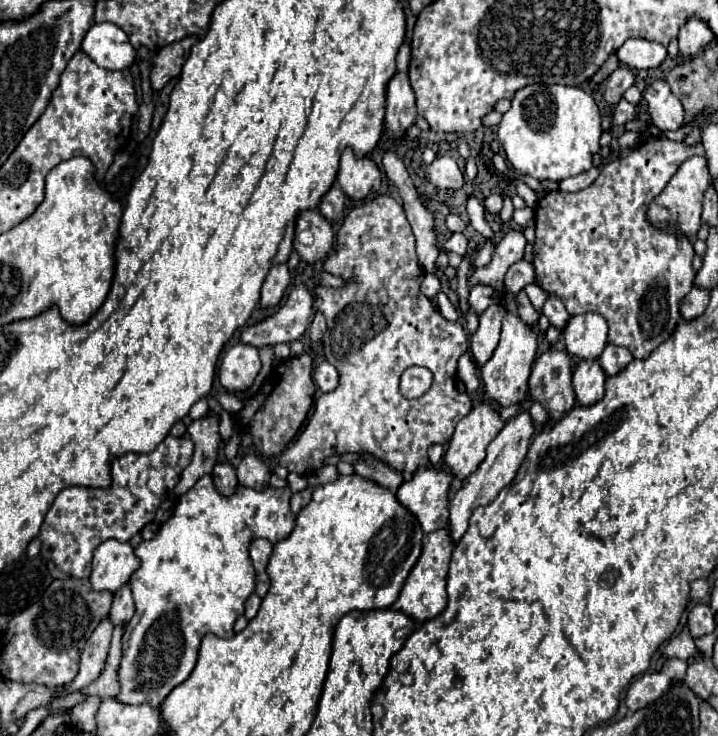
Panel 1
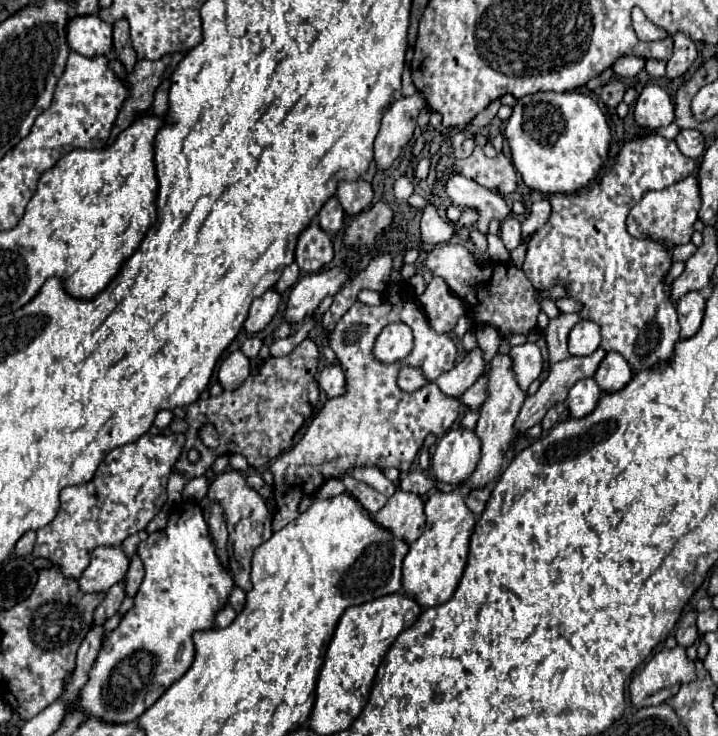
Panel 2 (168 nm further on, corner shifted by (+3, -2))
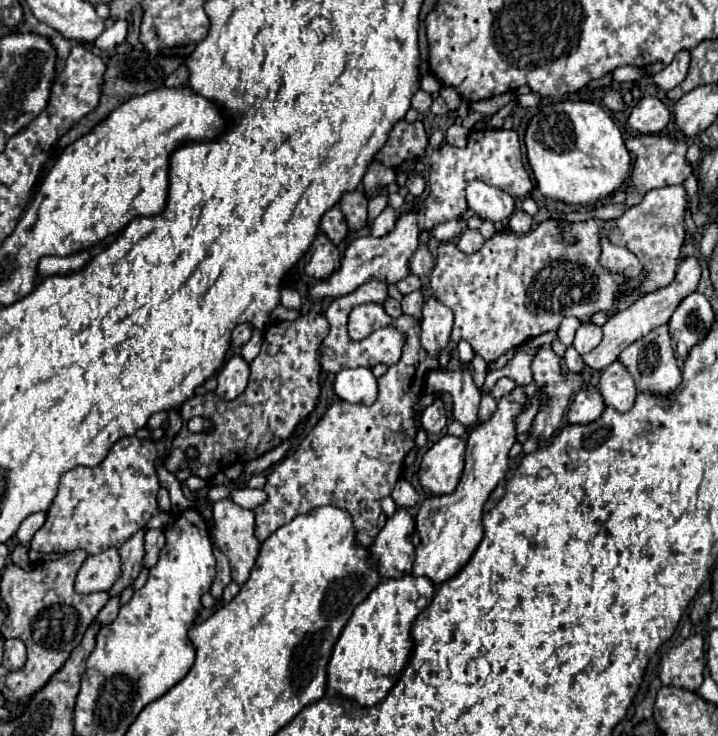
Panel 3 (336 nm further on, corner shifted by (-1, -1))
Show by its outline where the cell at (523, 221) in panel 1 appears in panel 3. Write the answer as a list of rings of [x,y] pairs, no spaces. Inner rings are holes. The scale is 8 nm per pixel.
[[[470,180],[466,184],[466,202],[474,214],[490,222],[502,222],[514,212],[514,198],[482,180]]]

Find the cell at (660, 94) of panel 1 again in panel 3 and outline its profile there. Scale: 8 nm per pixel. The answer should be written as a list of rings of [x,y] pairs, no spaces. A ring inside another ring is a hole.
[[[644,96],[634,108],[632,116],[628,118],[628,124],[638,130],[640,134],[650,132],[662,132],[666,124],[670,122],[670,110],[668,106],[658,100],[656,96]]]

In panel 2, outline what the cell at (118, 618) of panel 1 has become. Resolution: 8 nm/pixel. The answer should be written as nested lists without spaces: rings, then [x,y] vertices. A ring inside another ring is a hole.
[[[134,555],[130,561],[130,569],[126,573],[126,595],[130,595],[130,597],[136,595],[138,587],[142,583],[142,577],[144,577],[144,565],[142,565],[140,557]]]

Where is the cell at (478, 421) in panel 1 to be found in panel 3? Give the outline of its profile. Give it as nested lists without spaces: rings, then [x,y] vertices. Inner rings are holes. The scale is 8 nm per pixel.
[[[442,436],[422,458],[418,476],[422,488],[432,494],[450,494],[460,482],[464,470],[466,440],[458,436]]]

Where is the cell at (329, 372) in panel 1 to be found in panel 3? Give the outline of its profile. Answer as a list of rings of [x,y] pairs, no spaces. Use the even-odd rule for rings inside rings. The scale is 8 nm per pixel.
[[[346,368],[336,374],[334,392],[346,402],[372,404],[378,396],[376,378],[370,368]]]

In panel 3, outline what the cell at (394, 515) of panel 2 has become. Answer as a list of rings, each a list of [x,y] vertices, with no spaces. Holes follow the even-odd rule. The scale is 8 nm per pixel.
[[[396,508],[396,512],[388,516],[370,548],[374,556],[378,556],[382,578],[402,578],[410,574],[414,562],[414,532],[414,516],[406,508]]]

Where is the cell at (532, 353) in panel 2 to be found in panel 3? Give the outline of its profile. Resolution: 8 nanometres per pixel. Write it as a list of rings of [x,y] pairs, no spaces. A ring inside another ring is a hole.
[[[530,346],[520,348],[520,350],[506,362],[504,368],[494,370],[494,372],[490,372],[490,374],[486,376],[484,392],[488,392],[488,390],[496,384],[496,380],[500,380],[502,376],[514,380],[514,382],[520,384],[520,386],[528,386],[528,384],[532,382],[532,360],[534,360],[534,356],[538,354],[538,350],[540,350],[540,348],[530,348]]]

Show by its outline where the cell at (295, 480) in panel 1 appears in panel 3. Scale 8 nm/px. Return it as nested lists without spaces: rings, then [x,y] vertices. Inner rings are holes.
[[[230,498],[214,502],[214,504],[210,504],[210,508],[212,508],[214,524],[216,524],[214,530],[210,532],[212,542],[218,544],[218,548],[228,556],[230,566],[232,566],[232,580],[238,582],[238,584],[244,584],[248,580],[248,576],[250,576],[250,570],[252,570],[252,566],[256,562],[256,556],[258,556],[258,550],[260,550],[260,540],[254,534],[254,528],[256,528],[254,512],[238,506]]]

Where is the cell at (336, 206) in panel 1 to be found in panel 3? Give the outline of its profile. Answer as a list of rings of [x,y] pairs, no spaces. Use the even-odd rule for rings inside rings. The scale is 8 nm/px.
[[[336,204],[334,208],[330,208],[324,216],[322,216],[322,222],[320,222],[320,230],[326,232],[326,236],[330,236],[330,240],[334,240],[334,244],[342,242],[348,234],[348,226],[346,226],[346,220],[344,220],[344,214],[340,210],[340,206]]]

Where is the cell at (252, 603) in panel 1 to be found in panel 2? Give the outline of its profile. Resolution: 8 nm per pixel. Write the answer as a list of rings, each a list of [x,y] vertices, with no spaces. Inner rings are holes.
[[[234,587],[232,591],[230,591],[230,597],[228,597],[228,605],[238,613],[238,611],[242,611],[242,607],[244,607],[244,603],[246,603],[246,593],[242,591],[242,589],[238,589],[238,587]]]

